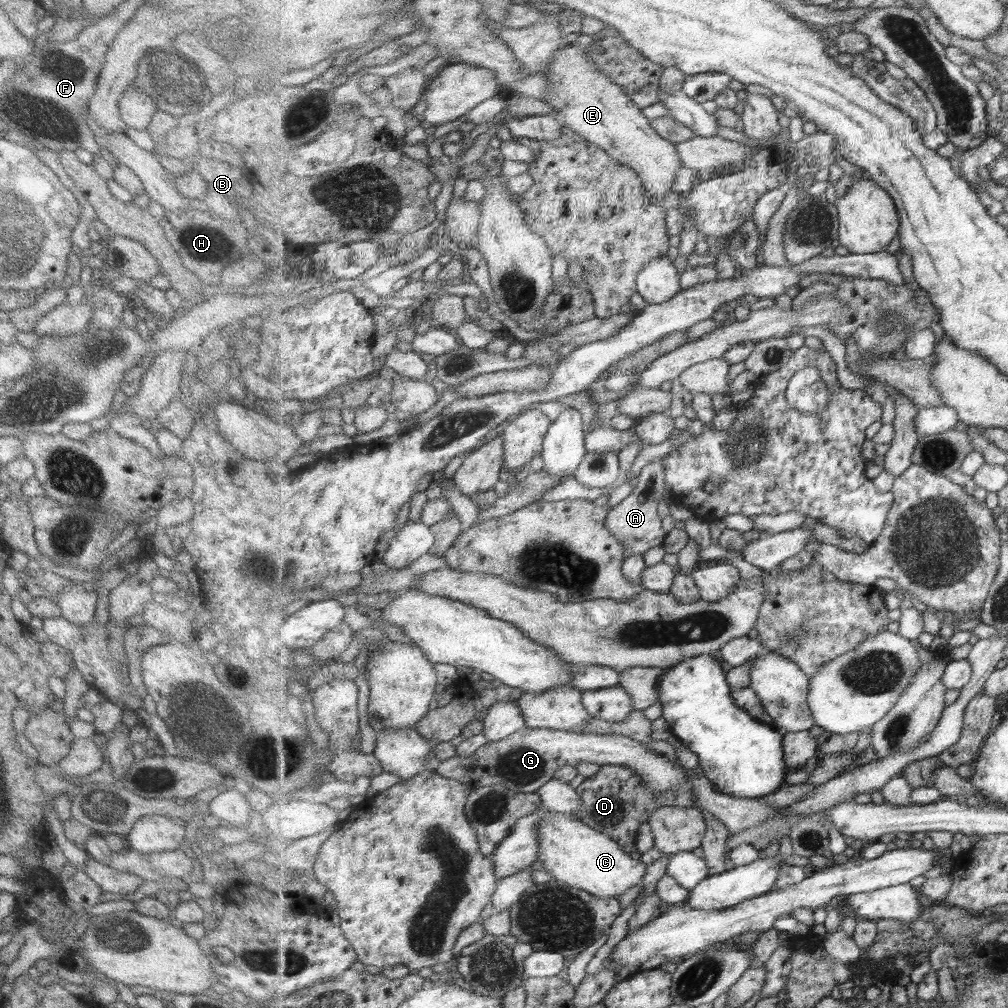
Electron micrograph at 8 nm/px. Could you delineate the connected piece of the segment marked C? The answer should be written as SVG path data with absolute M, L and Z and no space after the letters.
M544 807L541 810L546 812L546 816L541 819L539 831L537 831L540 836L540 860L544 870L548 871L553 879L590 892L599 898L617 897L627 890L631 890L633 886L642 886L648 872L647 866L641 859L625 852L625 849L616 840L603 832L593 830L587 824L581 823L573 813L550 812Z

